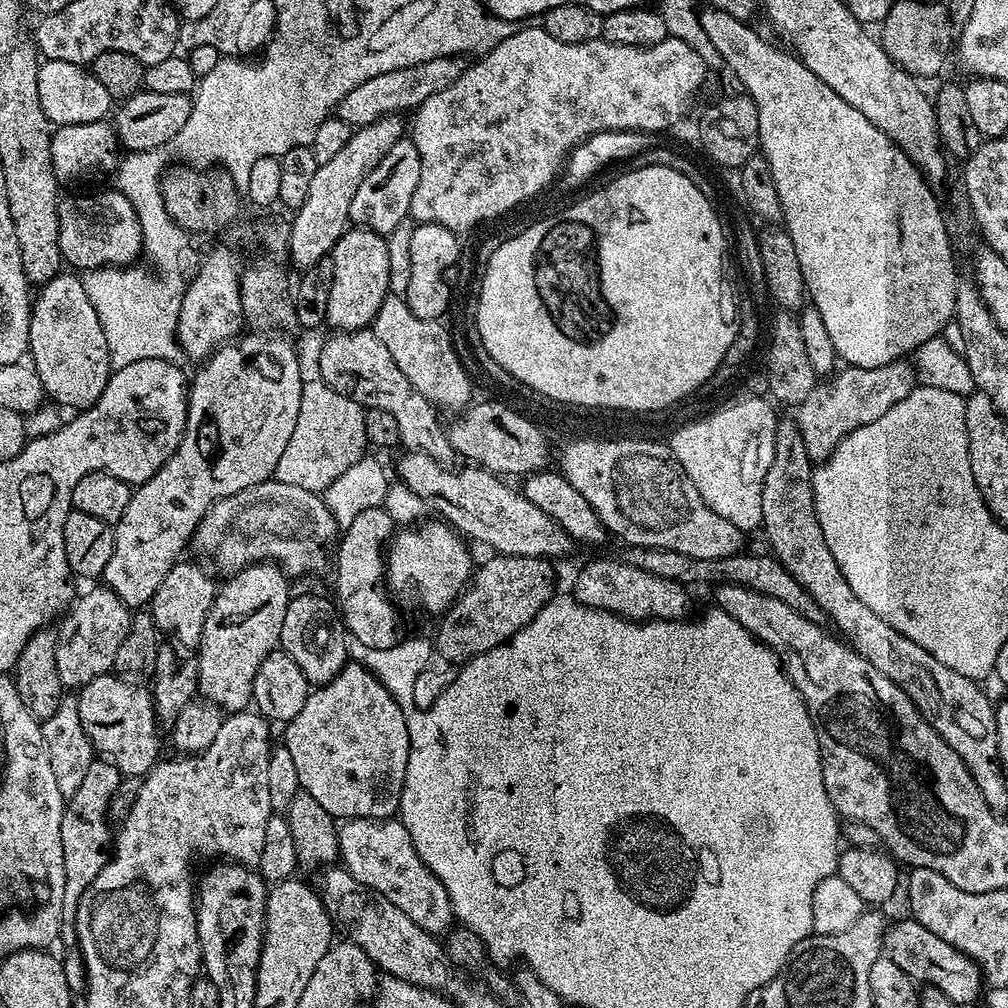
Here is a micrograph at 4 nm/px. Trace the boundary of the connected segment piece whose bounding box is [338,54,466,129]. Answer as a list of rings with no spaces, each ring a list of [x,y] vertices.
[[[456,54],[430,58],[426,62],[418,62],[414,66],[406,66],[398,70],[390,70],[362,82],[362,86],[356,86],[342,98],[338,105],[339,119],[352,125],[353,129],[364,128],[367,124],[373,124],[378,118],[393,114],[411,113],[426,102],[434,94],[446,90],[458,78],[462,78],[466,64]]]

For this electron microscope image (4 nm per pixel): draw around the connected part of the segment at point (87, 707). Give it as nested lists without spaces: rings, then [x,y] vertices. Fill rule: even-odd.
[[[116,674],[95,677],[79,689],[75,701],[78,718],[82,720],[82,730],[88,735],[93,749],[108,763],[113,764],[120,771],[121,777],[143,778],[161,759],[160,728],[151,691],[147,687],[139,688],[131,682],[131,679],[121,678]]]

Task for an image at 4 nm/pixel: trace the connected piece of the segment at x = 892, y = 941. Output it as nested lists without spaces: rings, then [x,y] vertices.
[[[905,918],[897,922],[889,923],[883,931],[883,955],[894,962],[899,970],[902,970],[915,982],[932,985],[946,994],[950,1002],[959,1006],[965,1006],[981,997],[982,973],[968,956],[963,956],[956,948],[946,942],[942,942],[936,934],[930,934],[926,926],[922,926],[916,920]]]

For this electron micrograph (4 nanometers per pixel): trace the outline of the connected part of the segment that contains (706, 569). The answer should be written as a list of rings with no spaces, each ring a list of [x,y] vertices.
[[[634,548],[627,549],[627,563],[633,564],[638,570],[646,570],[650,574],[658,574],[662,578],[678,580],[685,586],[692,586],[695,580],[705,580],[711,586],[721,584],[741,584],[747,588],[753,588],[758,594],[766,594],[770,598],[778,598],[778,602],[786,602],[790,610],[802,614],[810,622],[820,624],[825,619],[824,611],[816,605],[814,598],[801,584],[791,576],[780,564],[780,561],[771,554],[765,556],[748,556],[741,554],[731,556],[725,560],[695,560],[686,558],[686,554],[674,554],[672,551],[663,552],[657,548]]]

